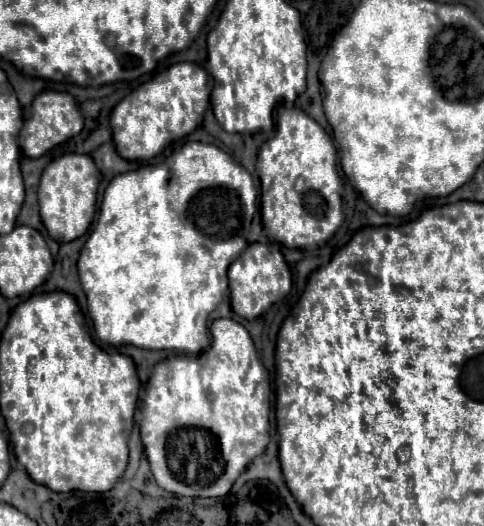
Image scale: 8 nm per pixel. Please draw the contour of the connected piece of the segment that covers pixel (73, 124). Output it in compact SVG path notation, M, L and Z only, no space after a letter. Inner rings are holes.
M46 90L42 94L38 94L32 102L32 116L24 122L24 128L20 132L18 144L22 148L22 152L28 158L40 158L44 152L48 152L50 148L66 142L68 138L76 136L84 126L84 118L78 110L76 100L68 94L68 92L54 92L54 90Z

